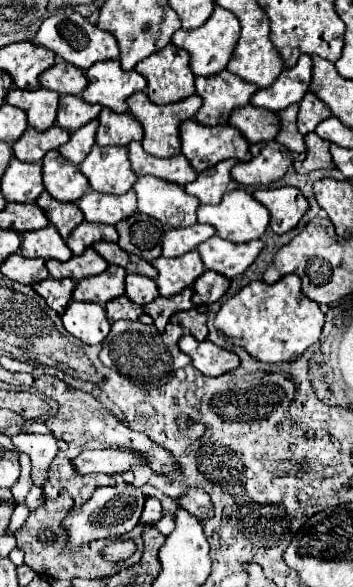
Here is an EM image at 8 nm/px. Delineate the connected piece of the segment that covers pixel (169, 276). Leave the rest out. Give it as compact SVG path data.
M198 251L184 253L182 257L174 257L168 261L162 261L166 257L158 257L152 261L152 265L158 269L158 289L162 297L176 295L190 287L198 275L204 273L204 263L198 255Z

